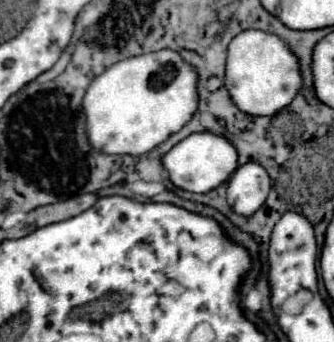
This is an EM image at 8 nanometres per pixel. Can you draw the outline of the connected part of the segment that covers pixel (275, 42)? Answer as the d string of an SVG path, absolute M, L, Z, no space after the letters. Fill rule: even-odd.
M247 29L229 43L225 87L229 89L233 103L243 113L273 115L295 99L301 85L303 77L299 69L299 57L281 37L259 29Z

